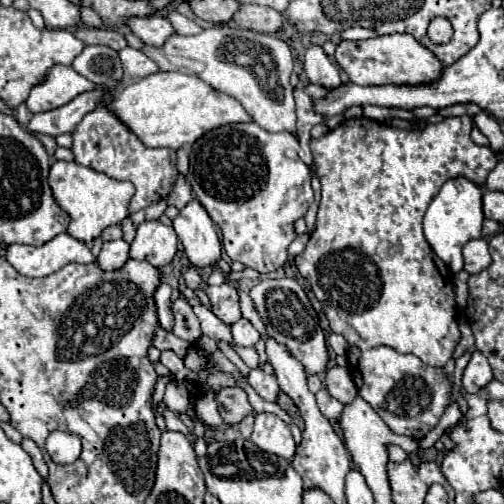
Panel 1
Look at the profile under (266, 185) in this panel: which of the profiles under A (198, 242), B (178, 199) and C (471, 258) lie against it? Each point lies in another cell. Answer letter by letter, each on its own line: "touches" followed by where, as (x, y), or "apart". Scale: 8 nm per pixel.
A: touches (205, 209)
B: touches (190, 186)
C: apart

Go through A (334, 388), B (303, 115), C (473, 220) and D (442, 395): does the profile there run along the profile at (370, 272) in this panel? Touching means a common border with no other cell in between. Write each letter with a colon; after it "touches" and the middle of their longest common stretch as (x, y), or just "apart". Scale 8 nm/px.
A: apart
B: touches (311, 152)
C: touches (430, 203)
D: touches (398, 352)

